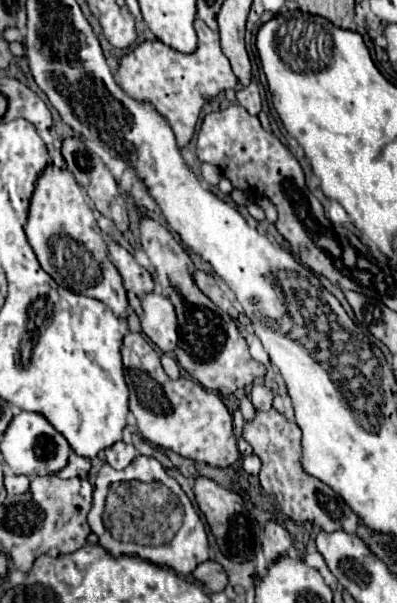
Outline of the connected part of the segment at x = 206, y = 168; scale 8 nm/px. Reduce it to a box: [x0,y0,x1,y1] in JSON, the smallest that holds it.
[200,163,220,185]

